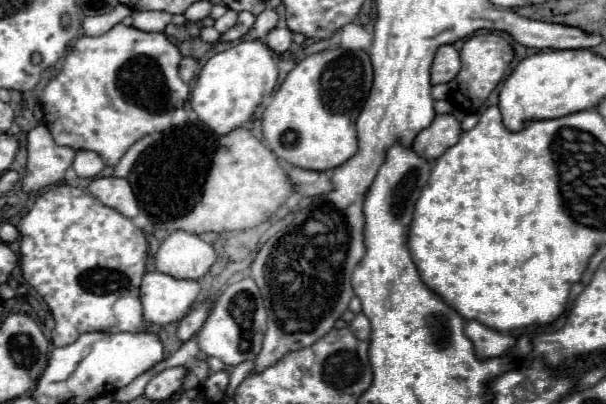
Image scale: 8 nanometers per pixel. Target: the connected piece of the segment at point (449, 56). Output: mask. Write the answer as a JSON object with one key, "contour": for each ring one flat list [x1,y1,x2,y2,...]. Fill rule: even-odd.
{"contour":[[451,44,441,46,437,50,433,66,431,66,431,82,433,84,449,82,457,76,459,68,461,68,461,60,459,60,459,52,455,50,455,46,451,46]]}

